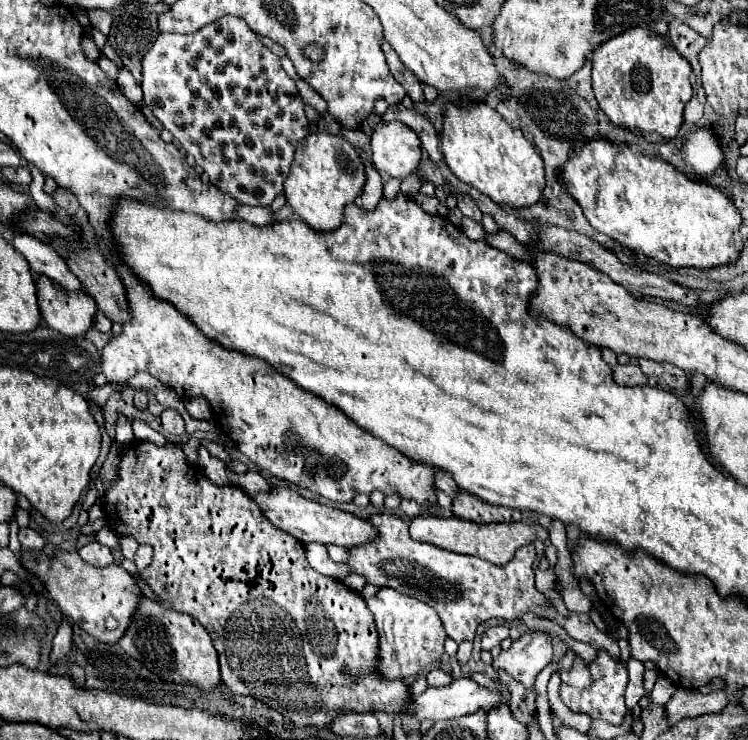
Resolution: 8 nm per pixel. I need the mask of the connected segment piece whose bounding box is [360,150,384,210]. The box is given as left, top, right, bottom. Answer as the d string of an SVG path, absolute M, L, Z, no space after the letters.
M360 150L360 158L364 162L364 168L366 168L366 182L364 182L364 190L360 194L360 206L366 208L366 210L374 210L378 200L382 198L382 178L378 174L378 170L366 160L366 154Z

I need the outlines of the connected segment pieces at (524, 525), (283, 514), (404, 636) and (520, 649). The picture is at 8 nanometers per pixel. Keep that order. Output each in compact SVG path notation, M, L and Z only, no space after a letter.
M420 514L416 518L410 520L410 536L414 540L422 540L428 544L434 544L438 548L450 550L450 552L458 552L458 554L474 554L480 556L492 564L504 566L506 562L512 560L514 552L524 546L534 542L536 538L542 538L544 542L548 540L548 530L542 528L538 522L514 522L514 524L476 524L464 518L440 518L440 516L432 516L432 514Z
M274 488L270 494L258 494L254 496L254 502L260 506L264 516L280 530L286 530L288 534L296 536L302 544L318 542L318 544L336 544L344 548L358 548L368 542L378 540L378 528L372 526L370 520L360 520L348 512L336 510L332 506L318 504L314 500L302 498L298 492L290 488Z
M380 588L370 600L368 610L374 614L378 630L378 660L376 674L384 680L410 678L422 672L428 664L440 662L444 656L444 640L448 638L436 610L412 596L400 594L394 588Z
M526 632L520 640L512 642L508 650L502 650L500 656L494 658L492 668L508 672L514 680L522 682L526 688L534 686L534 680L542 668L546 668L552 660L552 642L550 638L534 632Z

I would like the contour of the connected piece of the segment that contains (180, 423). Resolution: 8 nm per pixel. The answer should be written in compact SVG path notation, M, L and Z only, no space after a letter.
M166 408L160 418L162 418L162 426L166 428L166 432L176 434L176 436L184 434L184 420L182 420L182 416L180 416L176 410Z

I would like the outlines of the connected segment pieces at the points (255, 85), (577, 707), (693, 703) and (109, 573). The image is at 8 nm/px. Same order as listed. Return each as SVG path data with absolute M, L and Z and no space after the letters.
M222 16L214 22L210 22L208 26L204 26L202 30L198 30L196 34L160 34L158 40L154 42L154 46L148 50L148 54L142 60L142 90L144 90L144 104L154 112L154 116L162 122L162 126L166 130L172 132L172 136L182 144L182 148L194 156L196 164L202 166L202 170L208 174L210 184L214 184L218 190L222 190L224 194L230 194L234 200L238 200L240 204L246 206L268 206L276 194L280 194L284 188L284 178L288 176L294 152L296 152L296 142L300 142L300 138L304 138L310 128L308 128L308 118L304 114L304 100L298 94L296 82L284 72L284 68L280 66L280 58L276 54L272 54L270 48L266 48L258 36L248 28L248 24L242 18L236 16Z
M600 650L596 660L590 662L590 670L592 670L592 678L594 678L592 688L578 692L576 688L572 688L568 684L560 686L560 696L562 696L564 704L572 712L588 712L594 720L606 720L610 724L622 724L624 714L626 714L626 706L624 706L624 690L626 690L626 684L628 684L626 664L612 660L606 654L606 650Z
M676 690L676 694L668 700L668 716L670 724L676 724L682 718L694 718L704 712L722 710L728 704L726 692L710 692L708 696L698 690Z
M24 552L22 562L26 570L32 570L32 574L42 580L50 596L58 602L62 614L104 644L116 644L124 636L140 598L144 596L136 584L136 576L128 574L122 566L112 564L96 568L84 564L78 552L56 552L52 560L48 560L42 552Z

